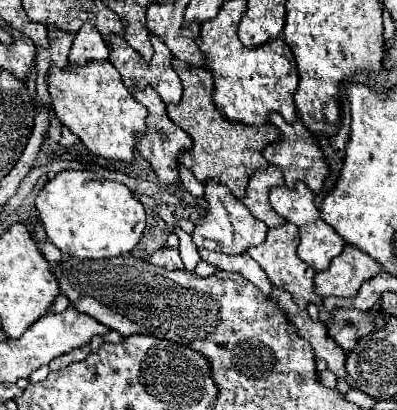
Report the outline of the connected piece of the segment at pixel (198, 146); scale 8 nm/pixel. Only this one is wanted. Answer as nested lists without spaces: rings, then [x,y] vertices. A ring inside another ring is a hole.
[[[173,58],[173,68],[179,72],[183,84],[183,98],[179,104],[169,104],[167,114],[179,128],[183,128],[193,138],[193,148],[189,152],[183,152],[179,156],[179,162],[193,172],[197,182],[205,184],[207,180],[217,180],[225,184],[233,192],[233,196],[243,200],[251,174],[265,168],[263,150],[269,144],[279,142],[281,132],[273,124],[265,124],[265,128],[249,128],[241,122],[231,122],[229,118],[225,118],[213,102],[215,82],[213,74],[207,68],[189,66],[177,58]]]

